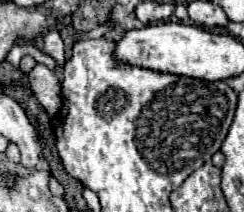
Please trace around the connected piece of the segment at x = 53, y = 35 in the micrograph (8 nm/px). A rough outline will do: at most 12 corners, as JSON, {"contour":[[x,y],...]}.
{"contour":[[56,30],[44,32],[44,52],[64,66],[64,44]]}

